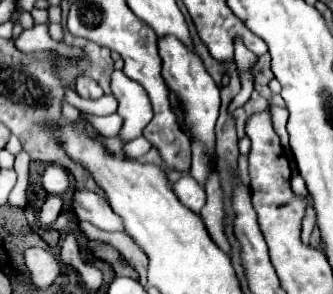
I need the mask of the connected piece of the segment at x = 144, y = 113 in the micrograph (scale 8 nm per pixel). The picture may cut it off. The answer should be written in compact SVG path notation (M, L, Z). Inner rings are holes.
M114 70L110 86L118 100L118 114L124 120L118 138L126 144L142 136L144 126L152 120L151 102L144 88L138 82L132 82L122 70Z

